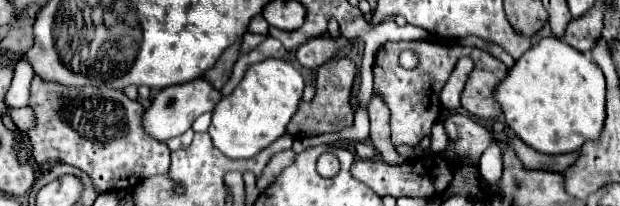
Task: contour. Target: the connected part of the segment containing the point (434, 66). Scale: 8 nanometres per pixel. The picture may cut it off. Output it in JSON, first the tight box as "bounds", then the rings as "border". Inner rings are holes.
{"bounds":[374,40,464,146],"border":[[[412,40],[412,42],[386,42],[374,64],[374,90],[384,98],[392,112],[392,144],[416,146],[422,138],[430,138],[430,128],[438,122],[440,112],[440,90],[446,84],[450,72],[458,58],[464,56],[464,46],[440,44],[432,40]],[[412,48],[420,54],[420,64],[412,70],[400,66],[398,56],[402,50]],[[414,80],[414,82],[410,82]]]}

